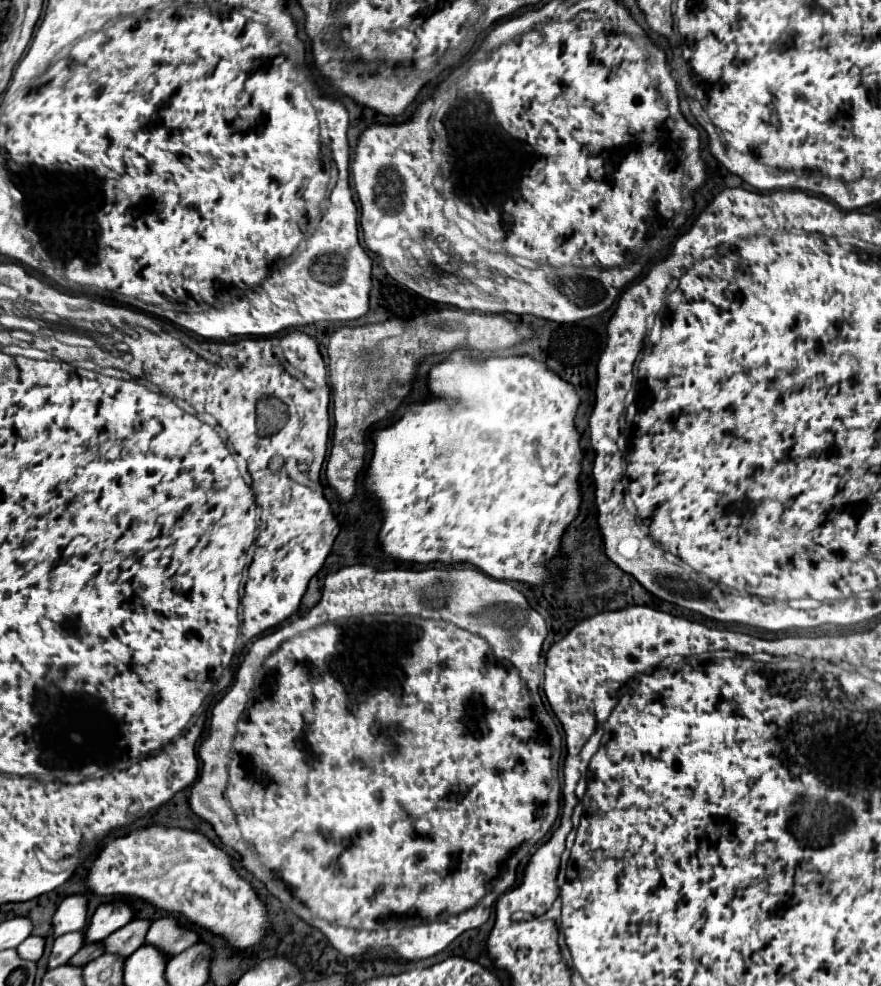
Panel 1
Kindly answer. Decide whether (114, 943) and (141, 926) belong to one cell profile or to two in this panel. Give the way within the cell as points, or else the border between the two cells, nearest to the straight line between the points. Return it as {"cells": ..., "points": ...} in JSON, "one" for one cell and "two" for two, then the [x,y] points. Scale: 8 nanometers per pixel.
{"cells":"one","points":[[115,940]]}

